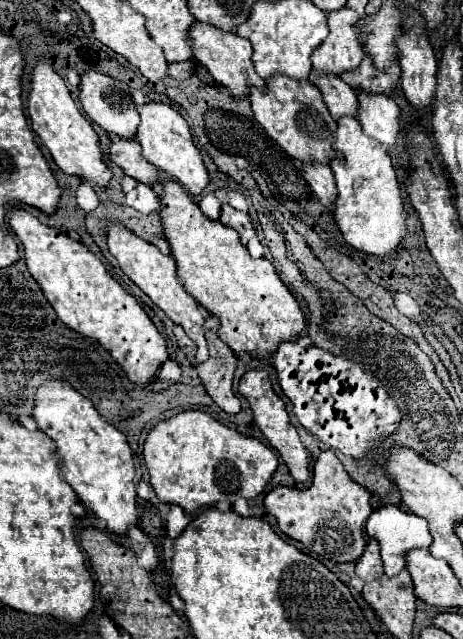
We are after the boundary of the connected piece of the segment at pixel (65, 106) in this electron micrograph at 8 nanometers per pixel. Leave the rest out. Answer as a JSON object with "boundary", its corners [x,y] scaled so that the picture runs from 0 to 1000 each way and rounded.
{"boundary":[[[82,89],[65,117],[65,146],[60,146],[60,180],[69,202],[86,214],[91,227],[108,236],[117,255],[151,274],[168,274],[229,293],[242,268],[220,252],[220,236],[212,227],[212,211],[199,202],[199,192],[168,174],[160,155],[134,121],[117,111],[112,99],[95,89]]]}

